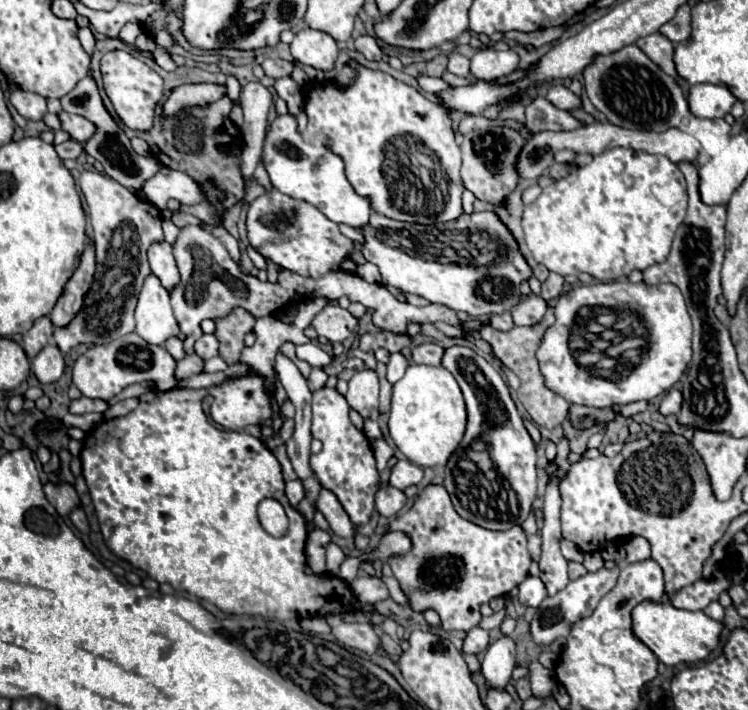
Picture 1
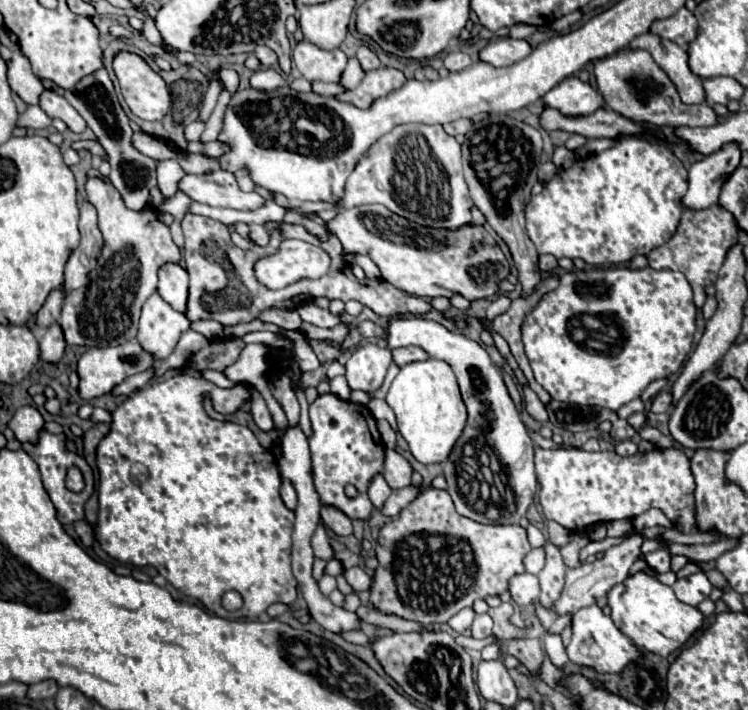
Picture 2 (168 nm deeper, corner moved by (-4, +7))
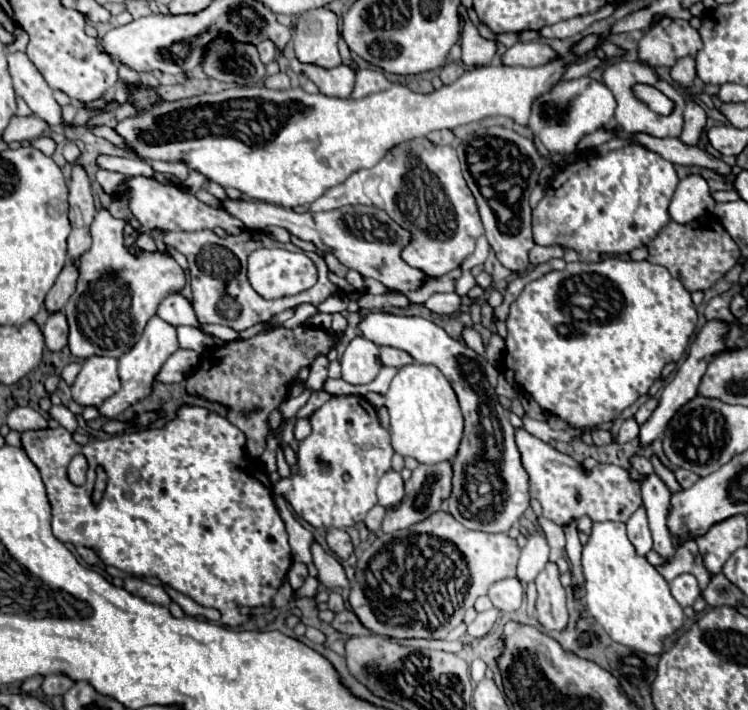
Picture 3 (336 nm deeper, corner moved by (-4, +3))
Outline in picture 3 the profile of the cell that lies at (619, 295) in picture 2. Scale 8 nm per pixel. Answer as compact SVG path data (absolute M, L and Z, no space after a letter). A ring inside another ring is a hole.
M605 257L597 263L573 261L573 263L567 263L567 267L563 271L551 271L551 273L545 273L543 277L527 283L525 289L521 291L521 295L511 303L509 315L505 319L507 337L505 337L505 355L501 359L501 369L513 367L515 383L531 399L535 399L537 405L545 413L557 415L559 419L567 421L569 427L593 427L593 425L601 425L607 421L615 421L623 409L633 405L641 395L645 395L649 391L649 387L661 375L661 371L667 363L679 361L683 357L683 353L689 345L689 335L695 329L695 323L697 323L697 311L691 301L691 295L675 277L671 277L671 273L665 267L653 265L649 261L623 261L617 257Z

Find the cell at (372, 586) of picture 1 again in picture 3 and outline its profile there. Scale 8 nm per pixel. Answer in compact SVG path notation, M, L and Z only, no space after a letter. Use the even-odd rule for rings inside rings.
M317 541L311 543L311 555L313 555L313 563L317 567L317 581L323 587L327 587L327 589L349 587L349 579L345 577L341 563L331 553L325 553Z

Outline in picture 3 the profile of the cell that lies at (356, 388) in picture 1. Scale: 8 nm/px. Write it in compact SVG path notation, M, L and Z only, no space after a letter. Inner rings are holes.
M355 337L341 357L341 379L351 385L371 383L379 369L379 347L365 337Z

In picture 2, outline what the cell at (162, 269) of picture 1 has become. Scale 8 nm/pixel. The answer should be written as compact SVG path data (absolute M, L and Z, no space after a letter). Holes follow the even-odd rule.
M167 263L167 265L163 265L163 269L159 269L159 287L157 287L157 291L177 311L185 311L187 283L189 283L187 271L181 265Z

